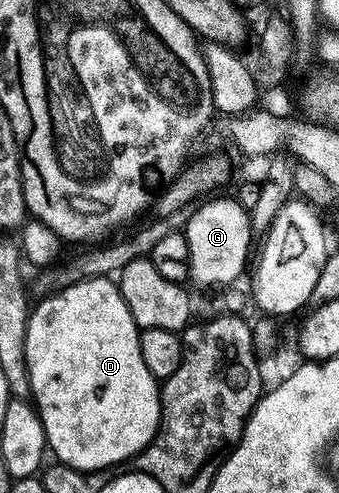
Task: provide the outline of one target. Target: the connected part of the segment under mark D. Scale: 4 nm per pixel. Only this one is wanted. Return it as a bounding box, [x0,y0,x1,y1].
[26,276,162,471]

